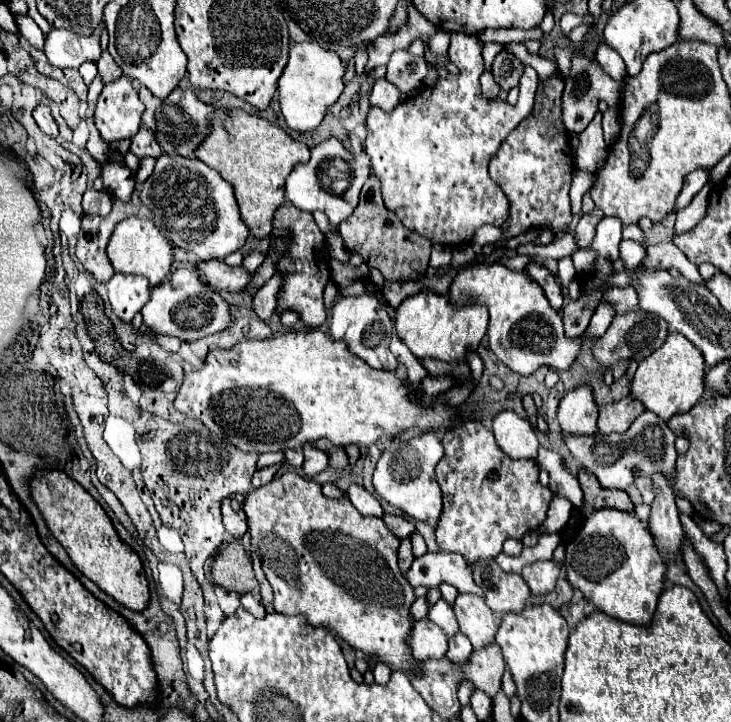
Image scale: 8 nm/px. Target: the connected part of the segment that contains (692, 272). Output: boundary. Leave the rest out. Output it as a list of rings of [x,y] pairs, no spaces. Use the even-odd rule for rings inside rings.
[[[662,242],[662,244],[656,244],[656,246],[648,246],[646,248],[648,254],[646,254],[646,264],[650,264],[650,268],[678,268],[680,274],[690,280],[692,284],[698,284],[698,286],[704,286],[706,280],[700,276],[698,272],[698,266],[692,264],[686,254],[682,254],[672,242]]]

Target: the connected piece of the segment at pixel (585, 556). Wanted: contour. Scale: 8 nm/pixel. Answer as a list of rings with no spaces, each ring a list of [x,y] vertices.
[[[616,508],[594,510],[578,538],[566,546],[568,582],[582,590],[594,606],[612,618],[634,624],[650,624],[664,580],[664,560],[656,552],[650,530],[634,516]]]

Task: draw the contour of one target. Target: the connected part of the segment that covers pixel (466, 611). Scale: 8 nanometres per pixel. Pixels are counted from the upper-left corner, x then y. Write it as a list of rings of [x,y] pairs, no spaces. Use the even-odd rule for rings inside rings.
[[[460,594],[454,602],[454,614],[458,618],[460,632],[472,642],[474,650],[482,650],[494,644],[500,618],[486,606],[482,596]]]

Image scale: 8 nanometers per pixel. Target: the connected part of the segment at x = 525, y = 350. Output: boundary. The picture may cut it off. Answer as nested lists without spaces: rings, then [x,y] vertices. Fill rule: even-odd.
[[[482,264],[466,268],[452,280],[448,300],[452,306],[482,304],[490,312],[490,350],[504,362],[512,372],[522,376],[534,374],[540,366],[552,366],[558,370],[568,370],[578,356],[580,344],[586,340],[582,334],[576,340],[564,336],[562,316],[554,312],[548,304],[542,288],[534,284],[524,272],[508,270],[502,264]]]

